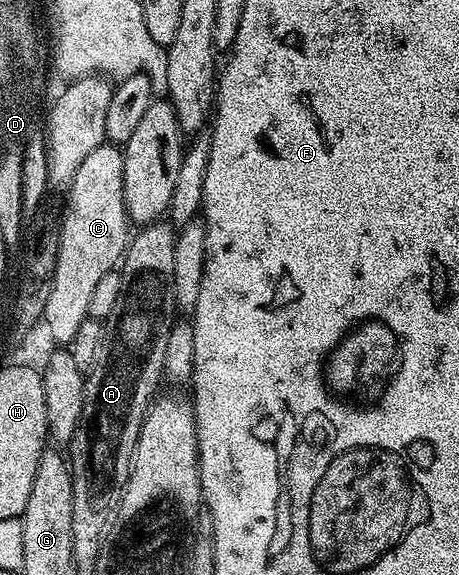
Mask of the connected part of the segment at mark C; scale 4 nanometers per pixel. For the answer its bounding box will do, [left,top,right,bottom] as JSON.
[42,144,129,343]

